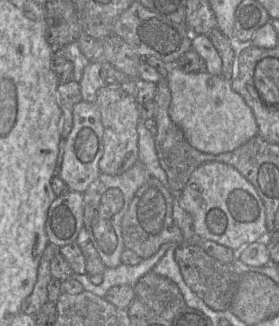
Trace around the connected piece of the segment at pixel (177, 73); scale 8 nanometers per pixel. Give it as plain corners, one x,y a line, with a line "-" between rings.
177,64
169,65
166,77
171,91
169,116
183,131
187,142
195,149
209,154
233,151
258,134
252,109
235,92
231,81
207,71
186,73

